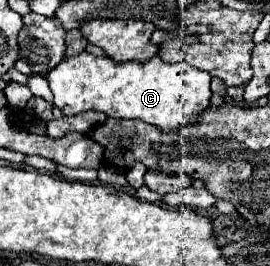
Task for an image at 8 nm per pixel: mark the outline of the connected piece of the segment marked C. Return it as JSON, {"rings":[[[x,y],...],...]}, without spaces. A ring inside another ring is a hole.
{"rings":[[[87,51],[67,57],[47,75],[49,87],[55,95],[55,105],[65,115],[81,111],[101,111],[117,119],[141,119],[165,133],[175,133],[193,125],[197,117],[211,105],[211,75],[199,71],[185,61],[165,63],[157,55],[145,63],[115,63],[109,57],[95,57]]]}

